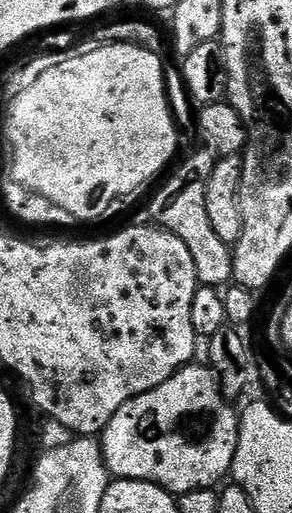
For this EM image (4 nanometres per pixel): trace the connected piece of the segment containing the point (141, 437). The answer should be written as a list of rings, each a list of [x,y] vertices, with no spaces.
[[[189,365],[182,368],[170,381],[162,381],[158,389],[142,393],[114,413],[110,425],[102,432],[104,466],[117,479],[141,479],[165,487],[173,495],[190,493],[190,489],[215,488],[216,482],[231,472],[238,449],[240,420],[238,411],[220,392],[220,382],[208,365]]]

